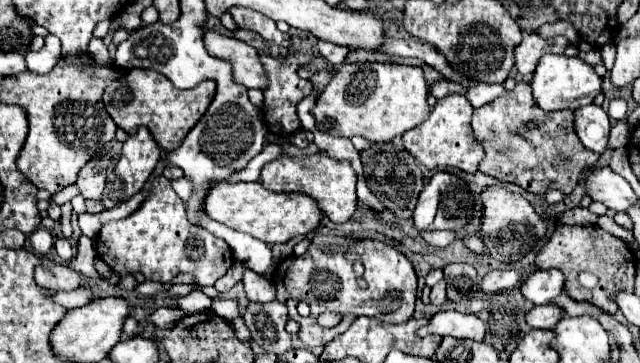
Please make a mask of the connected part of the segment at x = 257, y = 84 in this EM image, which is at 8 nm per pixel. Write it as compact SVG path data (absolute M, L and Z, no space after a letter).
M206 30L204 36L206 36L208 52L232 64L232 76L236 84L242 84L246 88L256 88L256 90L268 88L268 76L262 68L256 48L252 48L246 42L240 42L238 38L222 36L214 30Z

